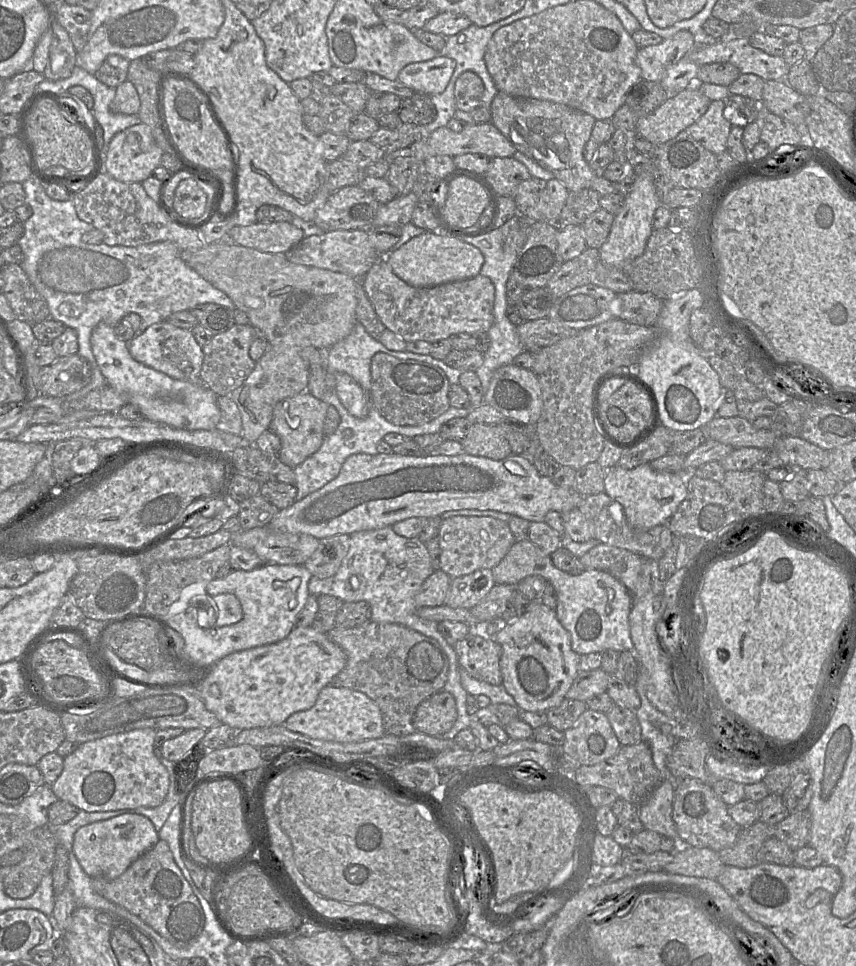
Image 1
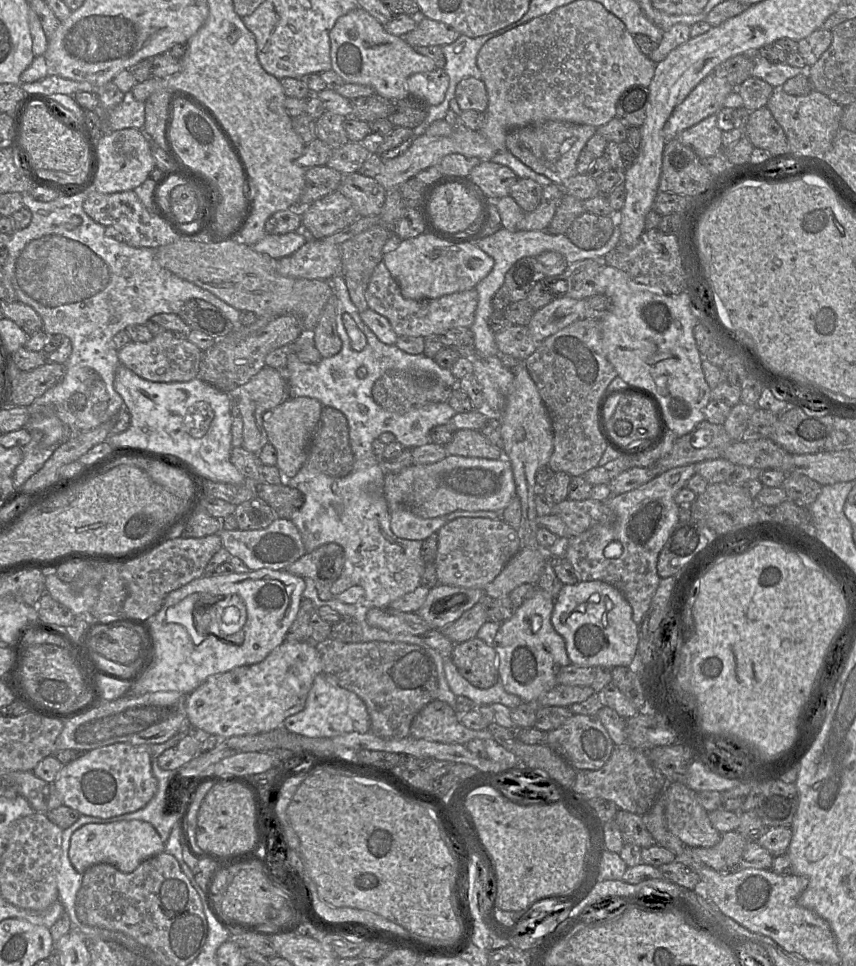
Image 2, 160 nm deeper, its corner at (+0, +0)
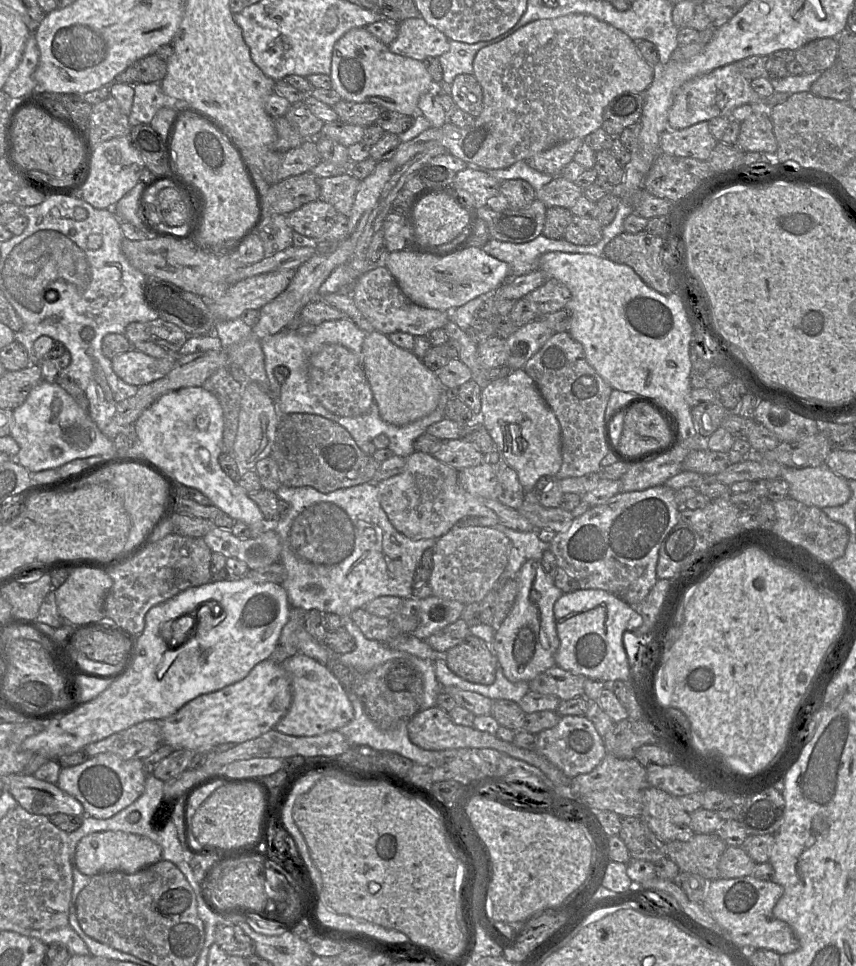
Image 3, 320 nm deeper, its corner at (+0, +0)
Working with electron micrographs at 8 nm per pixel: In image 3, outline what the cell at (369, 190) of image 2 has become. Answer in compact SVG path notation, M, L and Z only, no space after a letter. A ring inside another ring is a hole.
M350 173L318 179L320 199L349 217L360 182Z

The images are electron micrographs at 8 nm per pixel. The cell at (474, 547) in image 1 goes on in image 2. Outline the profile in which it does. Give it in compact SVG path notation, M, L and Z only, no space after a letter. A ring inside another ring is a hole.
M459 517L437 532L435 559L439 584L484 589L520 550L519 532L503 519Z

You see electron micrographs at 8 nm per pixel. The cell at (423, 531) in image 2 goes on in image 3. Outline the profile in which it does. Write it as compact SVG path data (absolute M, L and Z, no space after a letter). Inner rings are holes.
M414 451L405 457L402 473L377 483L378 500L393 527L412 540L439 539L455 524L467 517L487 517L521 532L536 530L519 512L501 504L496 498L483 498L465 491L458 482L458 471L433 455Z

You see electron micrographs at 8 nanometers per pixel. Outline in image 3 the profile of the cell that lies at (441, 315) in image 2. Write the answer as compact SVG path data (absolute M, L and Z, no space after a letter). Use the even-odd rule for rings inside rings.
M387 267L375 268L360 276L350 287L353 301L375 331L386 336L394 332L426 336L434 329L444 328L450 321L450 312L419 306L409 300L401 291L396 279Z

